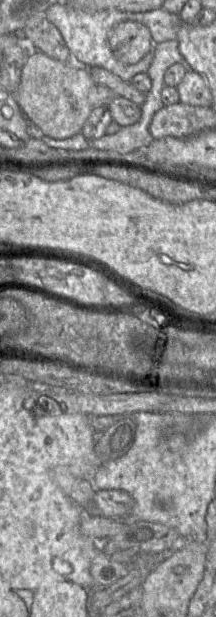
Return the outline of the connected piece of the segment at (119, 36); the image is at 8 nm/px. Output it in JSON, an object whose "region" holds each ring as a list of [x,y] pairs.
{"region":[[[123,21],[108,36],[112,53],[123,64],[135,64],[153,47],[149,28],[137,21]]]}

